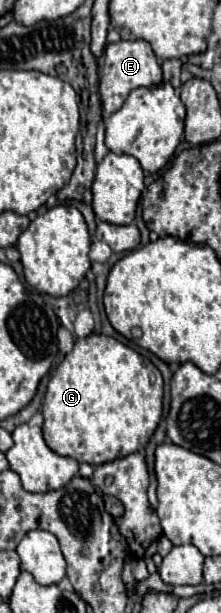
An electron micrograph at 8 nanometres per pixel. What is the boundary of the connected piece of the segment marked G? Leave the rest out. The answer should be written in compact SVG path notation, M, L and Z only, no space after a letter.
M91 333L75 341L71 353L49 379L43 401L43 437L49 449L89 465L101 465L147 445L163 415L159 369L121 341Z

